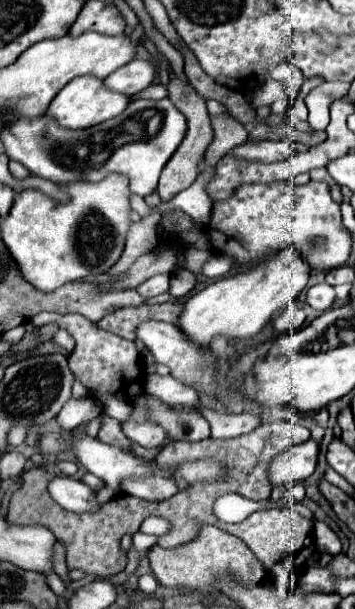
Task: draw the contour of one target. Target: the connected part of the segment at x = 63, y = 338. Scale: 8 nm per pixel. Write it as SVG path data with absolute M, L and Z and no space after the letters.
M57 330L57 334L53 336L53 342L55 342L59 348L63 348L67 356L71 356L71 352L75 350L75 340L73 340L73 336L71 336L69 332L65 332L65 330Z

